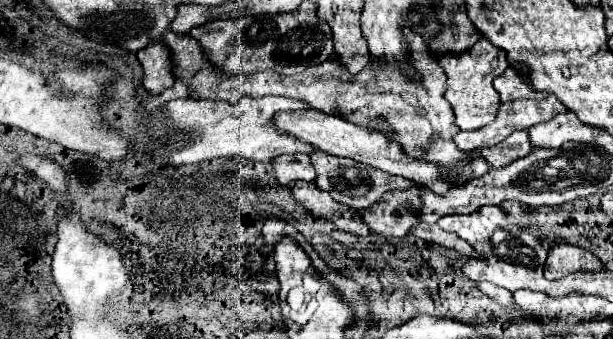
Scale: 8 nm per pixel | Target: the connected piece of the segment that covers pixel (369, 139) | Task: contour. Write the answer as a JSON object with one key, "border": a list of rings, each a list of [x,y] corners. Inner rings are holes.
{"border":[[[297,110],[297,112],[281,112],[277,114],[277,118],[273,118],[277,122],[277,126],[293,136],[297,136],[299,140],[303,142],[309,142],[313,146],[317,146],[319,150],[327,152],[327,154],[333,154],[333,156],[345,156],[345,158],[351,158],[355,162],[361,162],[361,164],[369,164],[373,168],[379,168],[379,170],[385,170],[389,174],[395,174],[395,176],[403,176],[407,180],[413,180],[421,186],[427,186],[429,190],[433,190],[435,194],[445,194],[447,190],[451,190],[453,186],[445,180],[439,178],[439,166],[437,164],[431,164],[431,162],[425,162],[425,160],[415,160],[415,158],[409,158],[401,146],[397,146],[397,142],[389,142],[385,138],[385,134],[379,134],[379,132],[373,132],[373,130],[365,130],[365,128],[359,128],[347,120],[341,120],[337,116],[331,116],[331,114],[325,114],[321,110]]]}

